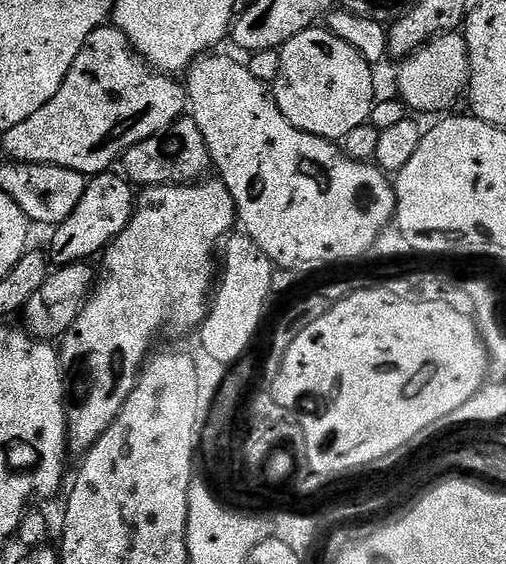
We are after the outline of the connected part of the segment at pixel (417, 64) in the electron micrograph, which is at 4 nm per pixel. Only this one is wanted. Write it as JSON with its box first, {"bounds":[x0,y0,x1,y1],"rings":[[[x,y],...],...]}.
{"bounds":[398,33,470,113],"rings":[[[447,33],[426,44],[419,51],[407,56],[401,62],[398,73],[398,93],[401,102],[409,110],[420,113],[447,112],[462,94],[465,94],[470,82],[470,58],[465,38],[458,33]]]}

